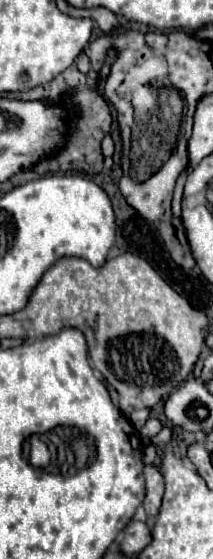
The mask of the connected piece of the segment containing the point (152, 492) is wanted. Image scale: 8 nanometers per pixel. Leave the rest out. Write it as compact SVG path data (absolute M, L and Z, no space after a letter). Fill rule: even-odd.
M146 465L144 467L144 477L146 477L146 499L144 499L144 511L158 513L162 495L164 495L164 475L158 465Z

